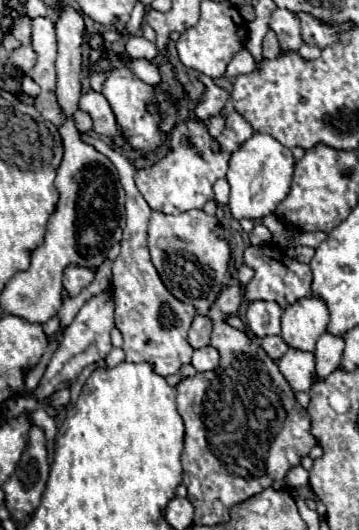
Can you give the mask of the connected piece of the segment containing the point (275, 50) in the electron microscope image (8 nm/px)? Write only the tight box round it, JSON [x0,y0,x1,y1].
[262,30,280,59]

